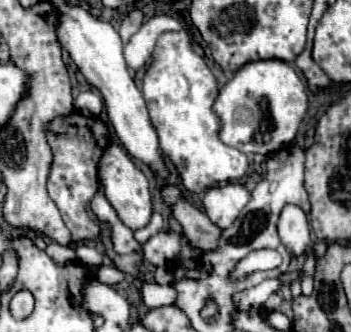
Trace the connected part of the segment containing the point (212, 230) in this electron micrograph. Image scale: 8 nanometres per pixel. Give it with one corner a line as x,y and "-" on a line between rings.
165,182
159,194
163,202
169,206
173,218
181,224
189,242
193,242
201,250
213,250
213,246
217,246
217,234
221,234
221,230
213,226
201,210
197,210
183,198
177,184

